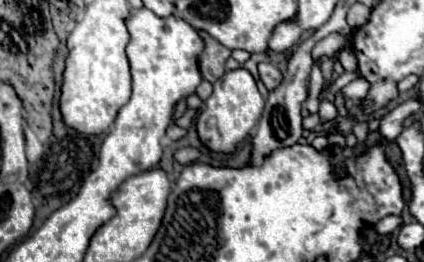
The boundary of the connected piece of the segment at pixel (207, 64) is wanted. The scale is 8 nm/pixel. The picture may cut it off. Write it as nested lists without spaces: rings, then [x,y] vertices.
[[[198,29],[198,35],[202,37],[204,41],[204,51],[200,53],[198,57],[198,69],[200,69],[200,75],[204,79],[210,79],[210,81],[216,81],[216,77],[220,77],[224,73],[224,63],[226,59],[230,57],[230,49],[224,47],[222,43],[218,43],[212,35],[208,35],[206,31]]]

